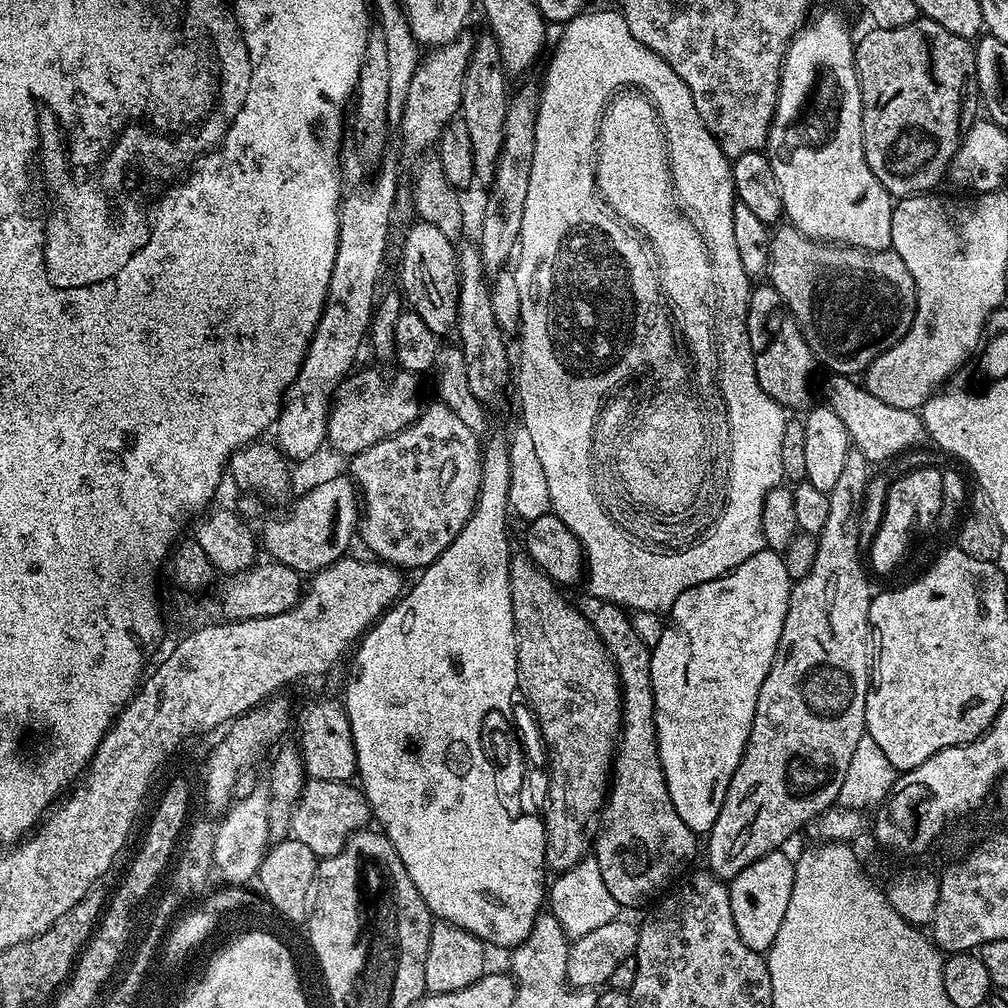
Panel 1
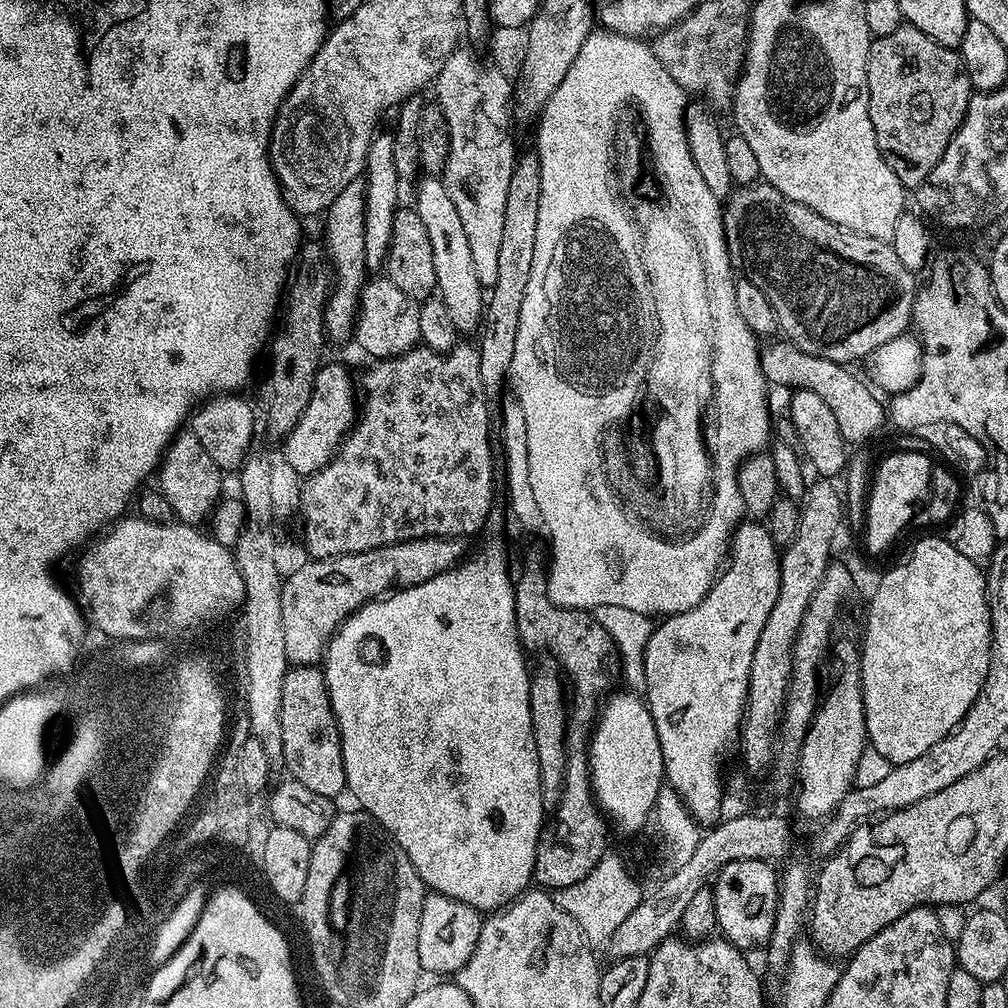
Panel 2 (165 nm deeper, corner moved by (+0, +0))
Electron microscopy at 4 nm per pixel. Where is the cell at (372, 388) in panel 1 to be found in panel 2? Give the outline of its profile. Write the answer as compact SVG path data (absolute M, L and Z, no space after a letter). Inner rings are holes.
M321 363L316 376L312 379L312 393L310 402L306 402L306 408L302 410L302 416L298 418L291 433L285 436L282 441L284 454L282 460L289 463L297 471L301 478L316 475L318 470L325 468L333 456L336 455L337 448L344 442L345 436L352 430L358 415L358 396L356 400L356 388L352 385L352 376L340 364Z

